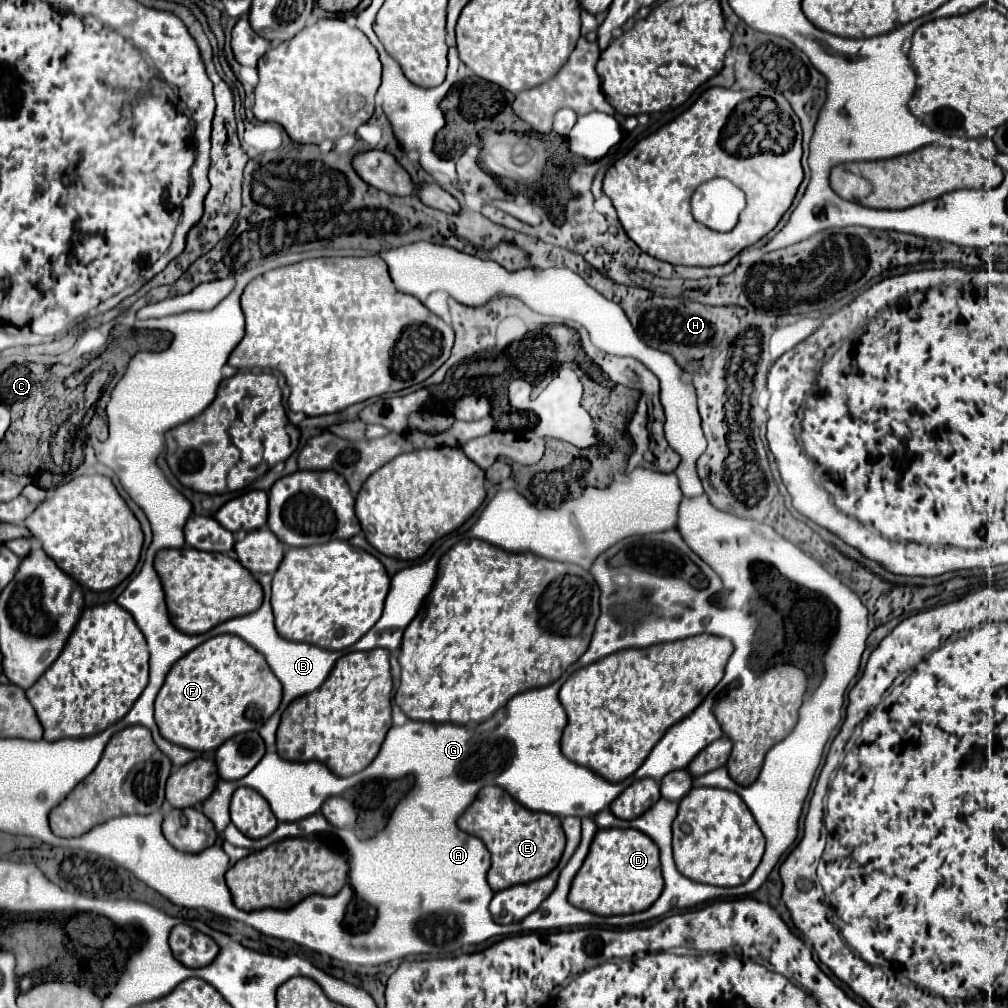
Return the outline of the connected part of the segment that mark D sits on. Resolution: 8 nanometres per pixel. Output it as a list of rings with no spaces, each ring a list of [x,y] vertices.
[[[599,829],[589,855],[573,879],[571,905],[595,915],[627,915],[649,909],[663,891],[657,845],[635,829]]]

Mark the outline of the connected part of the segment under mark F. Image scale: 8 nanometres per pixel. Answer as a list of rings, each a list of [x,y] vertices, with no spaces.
[[[217,635],[171,667],[155,699],[155,721],[167,741],[191,751],[213,751],[237,733],[259,729],[279,703],[281,683],[265,657],[237,635]]]

